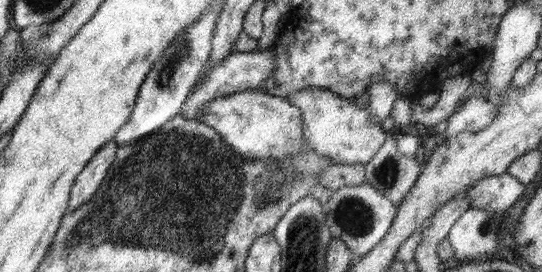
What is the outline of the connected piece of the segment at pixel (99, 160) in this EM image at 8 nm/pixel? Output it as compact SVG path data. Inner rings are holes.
M114 140L107 142L77 175L70 192L67 212L79 208L96 193L115 160L118 148Z

